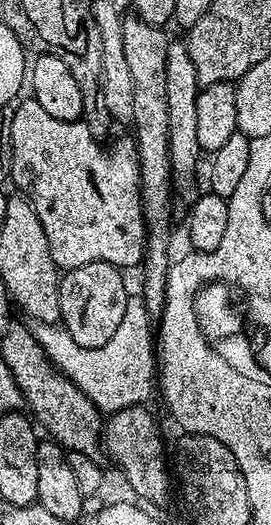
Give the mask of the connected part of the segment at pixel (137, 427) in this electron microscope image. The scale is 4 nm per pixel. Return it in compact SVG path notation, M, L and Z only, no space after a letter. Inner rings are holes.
M141 405L136 407L124 408L115 412L112 419L103 424L102 427L102 447L114 462L120 466L120 471L124 474L124 479L128 482L128 487L137 495L137 500L148 503L164 503L168 499L168 475L170 479L170 467L164 464L164 443L160 440L160 431L156 428L156 419L147 411L148 407Z

